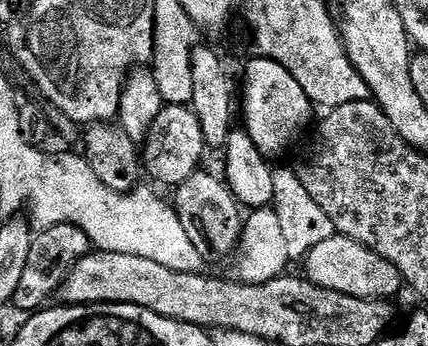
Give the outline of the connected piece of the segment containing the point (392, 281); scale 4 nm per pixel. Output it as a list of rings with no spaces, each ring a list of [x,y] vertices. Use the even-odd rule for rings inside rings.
[[[336,232],[331,236],[331,240],[315,244],[315,248],[311,248],[311,252],[305,255],[303,265],[305,265],[304,277],[310,282],[331,292],[343,292],[343,296],[393,300],[393,297],[403,290],[401,273],[399,268],[395,268],[395,264],[391,264],[391,260]]]

